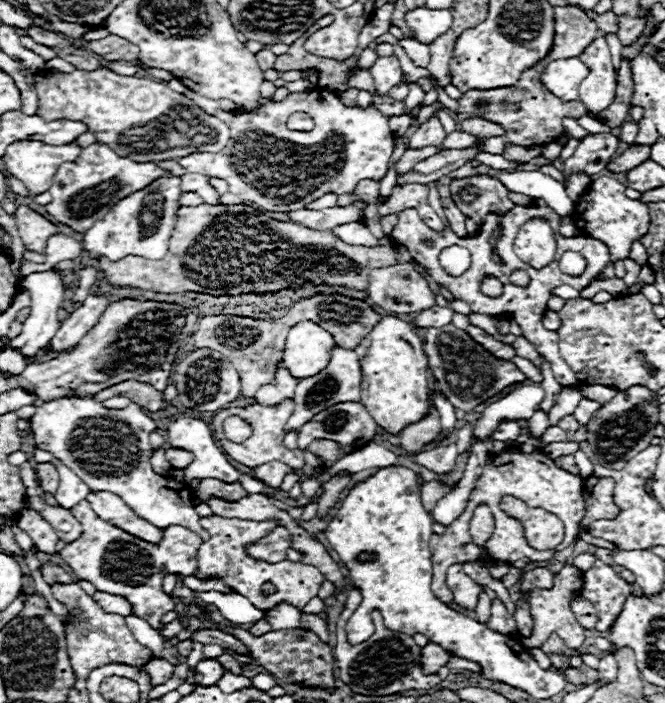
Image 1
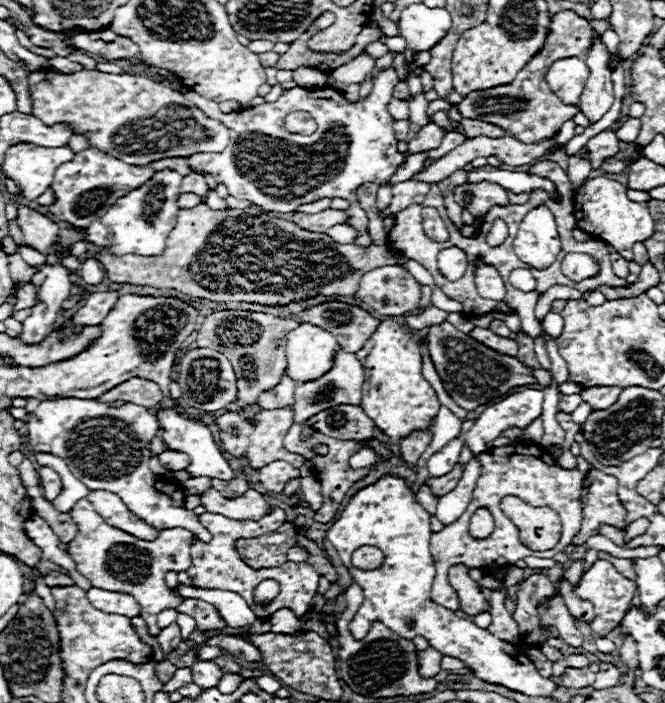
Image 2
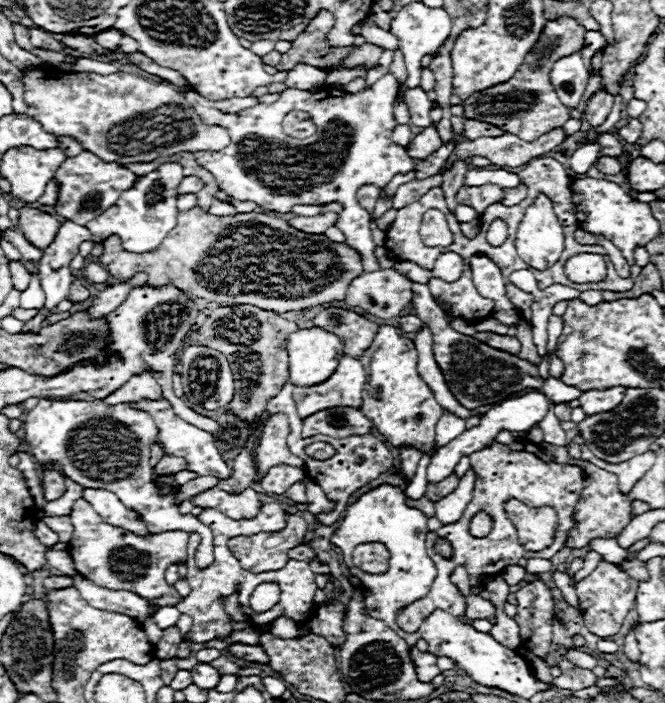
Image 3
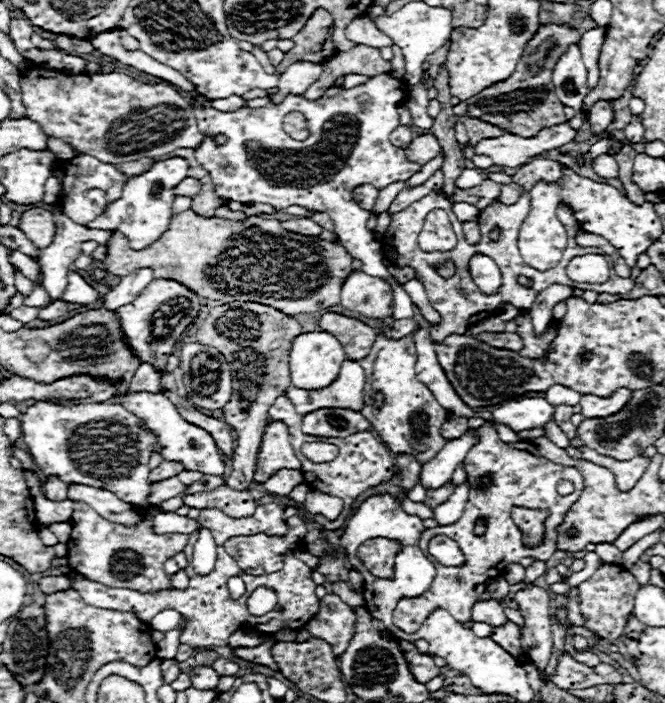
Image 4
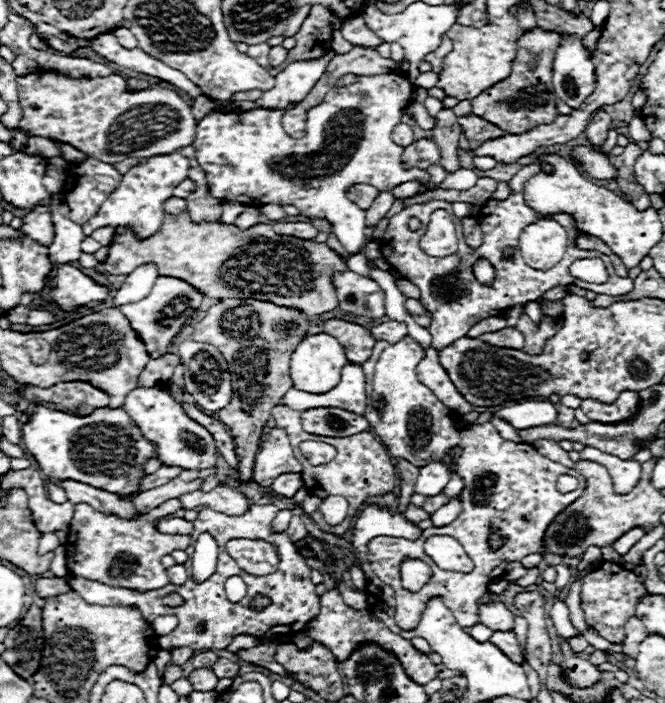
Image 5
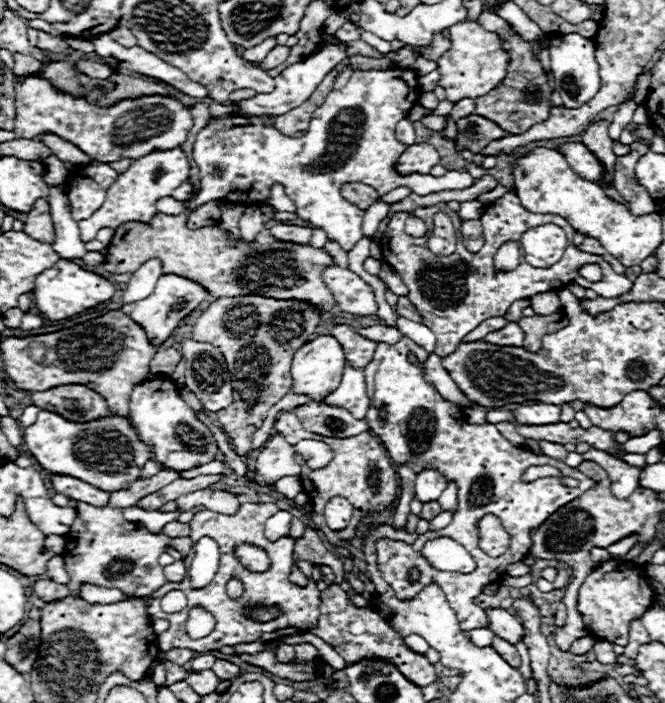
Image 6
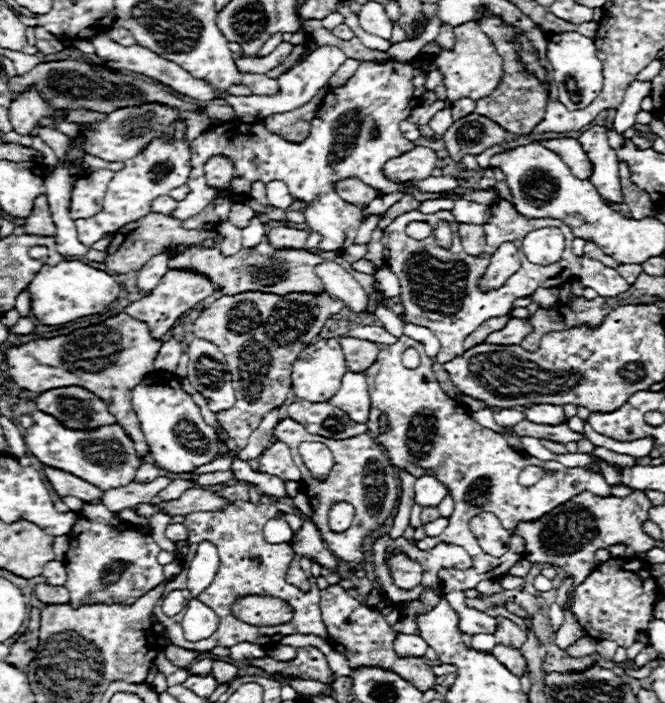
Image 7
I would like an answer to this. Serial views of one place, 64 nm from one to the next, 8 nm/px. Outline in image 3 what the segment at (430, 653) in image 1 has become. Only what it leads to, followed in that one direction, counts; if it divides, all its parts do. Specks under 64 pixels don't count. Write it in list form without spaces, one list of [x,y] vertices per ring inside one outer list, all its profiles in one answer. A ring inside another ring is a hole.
[[[412,646],[412,662],[416,664],[416,674],[424,682],[432,682],[432,678],[440,674],[440,670],[436,666],[436,656],[430,652],[420,652]]]

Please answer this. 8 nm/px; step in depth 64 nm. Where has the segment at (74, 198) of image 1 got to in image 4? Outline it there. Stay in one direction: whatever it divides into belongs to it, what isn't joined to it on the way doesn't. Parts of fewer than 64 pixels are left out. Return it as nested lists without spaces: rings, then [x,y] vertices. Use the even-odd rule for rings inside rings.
[[[80,154],[72,160],[64,160],[62,174],[64,174],[64,182],[62,182],[62,192],[60,192],[58,204],[70,220],[76,220],[76,224],[88,224],[96,216],[100,216],[100,212],[104,212],[106,202],[120,198],[122,186],[128,178],[122,172],[118,172],[114,164],[100,162],[88,154]]]

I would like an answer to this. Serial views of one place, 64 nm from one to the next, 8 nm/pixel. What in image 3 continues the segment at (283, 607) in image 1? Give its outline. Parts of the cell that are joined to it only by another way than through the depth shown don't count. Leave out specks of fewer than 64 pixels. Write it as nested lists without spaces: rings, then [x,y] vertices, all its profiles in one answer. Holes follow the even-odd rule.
[[[278,618],[274,624],[272,624],[272,628],[270,628],[270,632],[274,634],[274,636],[284,636],[284,638],[296,638],[300,632],[298,632],[298,626],[290,620],[290,618]]]

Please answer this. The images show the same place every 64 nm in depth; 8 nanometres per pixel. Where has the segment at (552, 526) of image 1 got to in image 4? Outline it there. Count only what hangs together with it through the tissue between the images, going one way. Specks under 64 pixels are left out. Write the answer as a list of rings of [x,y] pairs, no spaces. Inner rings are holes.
[[[514,508],[512,510],[512,518],[514,522],[522,528],[524,532],[524,544],[536,546],[542,540],[544,534],[544,518],[548,516],[548,512],[544,510],[526,510],[526,508]]]

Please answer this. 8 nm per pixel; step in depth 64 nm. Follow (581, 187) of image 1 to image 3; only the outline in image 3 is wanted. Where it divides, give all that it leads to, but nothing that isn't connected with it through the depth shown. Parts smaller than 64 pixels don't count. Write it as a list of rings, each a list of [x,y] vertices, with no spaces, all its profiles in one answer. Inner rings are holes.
[[[588,144],[588,146],[580,148],[580,150],[576,150],[576,152],[572,154],[572,158],[570,158],[570,168],[572,168],[572,172],[584,174],[584,172],[596,162],[598,154],[600,154],[600,146],[598,146],[598,144]]]

